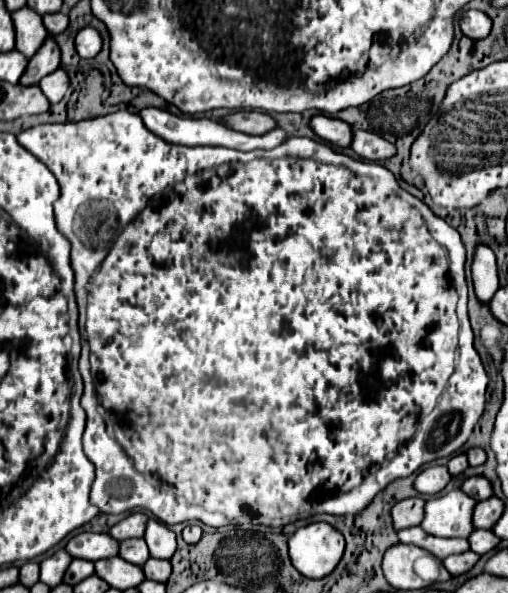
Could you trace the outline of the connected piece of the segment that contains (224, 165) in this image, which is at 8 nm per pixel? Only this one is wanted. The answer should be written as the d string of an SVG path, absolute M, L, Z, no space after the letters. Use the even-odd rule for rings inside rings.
M121 110L121 112L115 112L115 114L107 114L107 116L99 116L99 118L89 118L89 120L81 120L81 122L65 122L65 124L39 124L39 126L35 126L35 128L29 128L29 130L25 130L25 132L21 132L21 134L19 134L19 136L17 136L17 140L19 140L19 144L21 144L21 146L23 146L23 148L25 148L25 150L29 150L29 152L31 152L31 154L33 154L33 156L35 156L35 158L37 158L37 160L41 160L41 162L43 162L43 164L45 164L45 166L47 166L47 168L49 168L49 170L51 170L51 172L53 172L53 174L55 174L55 178L57 178L57 182L59 182L59 186L61 186L61 196L59 196L59 200L57 200L57 202L55 202L55 222L57 222L57 230L59 230L59 232L61 232L61 234L63 234L63 236L65 236L65 238L67 238L67 240L69 240L69 242L71 242L71 266L73 266L73 272L75 272L75 296L77 296L77 304L78 304L78 311L79 311L79 318L78 318L78 327L79 327L79 330L81 330L81 358L79 358L79 370L81 370L81 376L82 376L82 379L83 379L83 383L84 383L84 391L83 391L83 395L82 395L82 398L81 398L81 406L83 406L83 410L85 410L85 412L87 412L87 428L85 428L85 432L83 432L83 452L85 452L85 456L87 456L87 458L89 458L89 460L91 460L91 462L93 462L93 464L95 464L95 472L97 472L97 476L95 476L95 482L93 482L93 488L91 488L91 502L93 502L93 506L97 506L97 508L99 508L99 510L101 510L101 512L103 512L103 514L121 514L121 512L127 512L127 510L133 510L133 508L147 508L147 510L149 510L149 512L151 512L151 514L153 514L153 516L157 516L157 518L159 518L159 520L163 520L163 522L165 522L165 524L179 524L179 522L187 522L187 520L201 520L201 522L203 522L203 524L207 524L207 526L213 526L213 528L221 528L221 526L229 526L229 524L263 524L263 526L273 526L273 522L271 522L271 520L283 520L283 518L285 518L285 520L287 520L287 522L289 522L289 518L293 518L293 516L297 516L297 520L299 520L299 518L307 518L307 516L313 516L313 514L359 514L359 512L361 512L361 510L365 510L365 506L369 506L369 502L373 502L373 498L375 498L375 496L377 496L377 494L379 494L379 492L381 492L381 490L385 490L385 488L387 488L387 486L389 486L389 484L391 484L391 482L393 482L393 480L397 480L397 478L407 478L407 476L411 476L411 474L413 474L413 472L415 472L415 470L419 470L419 468L421 468L421 466L423 466L423 464L427 464L427 462L433 462L433 460L437 460L437 458L445 458L445 456L451 456L451 454L453 454L453 452L457 452L457 450L459 450L459 448L461 448L461 446L463 446L463 444L465 444L465 442L467 442L467 438L469 438L469 436L471 436L471 432L473 432L473 428L475 428L475 424L477 424L477 420L479 420L479 418L481 418L481 414L483 414L483 408L485 408L485 388L487 388L487 382L489 382L489 378L487 378L487 374L485 374L485 370L483 370L483 364L481 364L481 362L479 362L479 354L477 354L477 352L475 352L475 348L474 348L474 333L473 333L473 331L472 331L472 328L471 328L471 324L470 324L470 320L469 320L469 316L468 316L468 285L467 285L467 281L466 281L466 276L465 276L465 248L463 248L463 244L461 244L461 236L459 236L459 232L457 232L457 230L455 230L455 228L453 228L453 226L449 226L449 224L447 224L447 222L445 222L445 220L441 220L441 218L439 218L439 216L435 216L435 214L433 214L433 212L431 212L431 210L429 210L429 206L427 206L427 204L423 204L423 202L421 202L421 200L417 200L417 198L416 198L416 197L415 197L415 196L413 196L413 195L411 195L411 194L409 194L409 193L408 193L408 192L407 192L407 191L406 191L406 190L403 190L403 189L402 189L402 188L401 188L401 187L400 187L400 186L399 186L399 184L398 184L398 182L397 182L397 180L395 180L395 177L394 177L394 175L393 175L393 174L392 174L392 173L391 173L391 172L390 172L390 171L389 171L389 170L387 170L387 169L386 169L386 168L385 168L385 167L383 167L383 166L381 166L381 165L380 165L380 164L378 164L378 163L376 163L376 162L363 162L363 160L362 160L362 159L358 159L358 158L353 158L353 157L350 157L350 156L347 156L347 155L344 155L344 154L342 154L342 153L337 153L337 152L335 152L335 151L333 151L333 150L331 150L331 148L329 148L329 146L327 146L327 144L321 144L321 142L315 142L315 140L311 140L311 138L287 138L287 142L283 142L283 144L281 144L281 146L277 146L277 148L273 148L273 150L253 150L253 152L239 152L239 150L231 150L231 148L223 148L223 146L193 146L193 148L189 148L189 146L175 146L175 144L169 144L169 142L165 142L165 140L161 140L161 138L159 138L159 136L155 136L155 134L153 134L153 132L149 132L149 130L147 130L147 128L145 128L145 124L143 124L143 120L141 120L141 116L139 116L139 114L131 114L131 112L125 112L125 110ZM117 212L119 212L119 234L117 234L117 238L115 238L115 228L117 228ZM99 402L101 402L101 406L105 406L105 410L107 410L107 412L109 412L109 416L111 416L111 418L109 418L109 424L111 424L111 428L109 428L109 430L111 430L111 436L109 436L109 434L107 434L107 430L105 430L105 420L103 420L103 418L101 418L101 414L99 414L99 412L97 412L97 408L98 408L98 406L99 406ZM129 418L141 418L141 426L137 426L137 428L135 428L135 434L133 434L133 432L131 432L131 430L129 430ZM119 480L125 480L125 482L127 482L127 480L129 480L129 482L131 482L131 486L133 486L133 488L131 488L131 492L129 492L129 494L125 494L125 496L117 496L117 494L115 494L115 490L113 490L113 486L115 486L115 482L119 482Z

